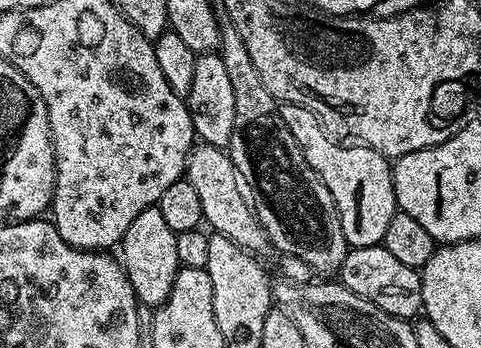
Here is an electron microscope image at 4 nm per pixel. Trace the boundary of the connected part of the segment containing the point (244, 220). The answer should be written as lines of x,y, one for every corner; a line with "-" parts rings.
193,145
192,151
188,154
186,180
194,184
194,189
198,192
198,200
202,204
204,222
212,225
211,229
215,233
234,240
249,252
260,252
260,249
266,246
264,229
256,218
249,195
242,185
242,179
236,173
236,165
233,164
232,157
221,147

